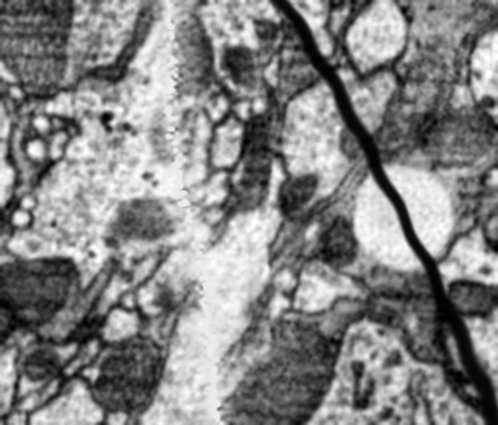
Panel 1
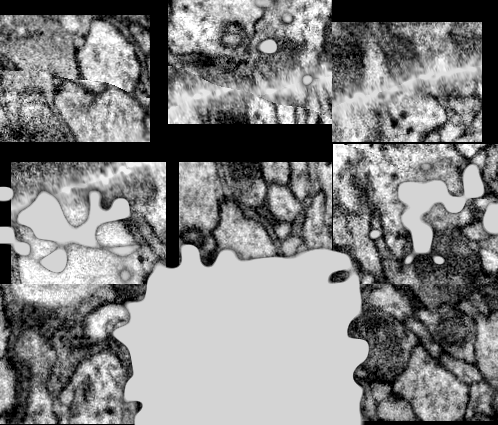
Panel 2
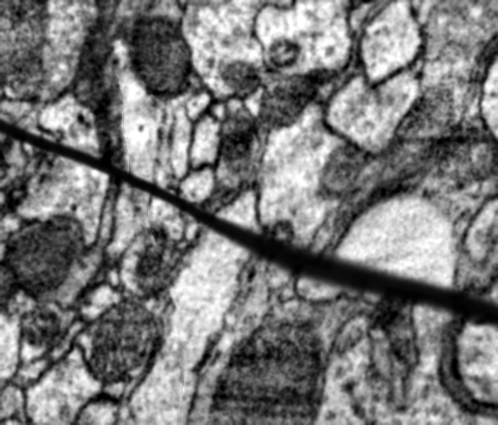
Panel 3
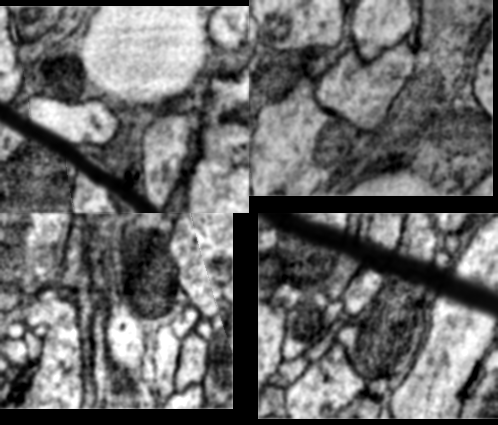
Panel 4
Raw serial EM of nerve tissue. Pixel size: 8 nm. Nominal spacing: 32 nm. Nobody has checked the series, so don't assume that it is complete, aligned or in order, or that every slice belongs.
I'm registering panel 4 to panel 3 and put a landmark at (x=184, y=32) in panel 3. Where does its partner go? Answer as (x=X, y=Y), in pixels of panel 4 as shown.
(x=171, y=249)

